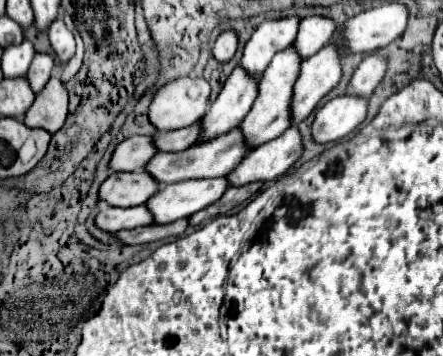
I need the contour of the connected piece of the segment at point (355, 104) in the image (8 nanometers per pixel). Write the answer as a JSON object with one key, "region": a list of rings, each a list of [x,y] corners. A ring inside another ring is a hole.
{"region":[[[341,95],[325,103],[313,121],[313,137],[317,143],[331,143],[347,137],[367,117],[367,103],[359,95]]]}

